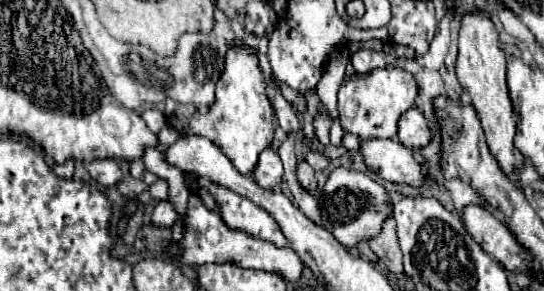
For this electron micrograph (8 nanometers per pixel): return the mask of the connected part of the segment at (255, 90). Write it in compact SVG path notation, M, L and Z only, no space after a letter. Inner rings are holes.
M233 45L225 57L225 69L221 79L215 85L215 101L205 115L189 115L187 107L167 99L165 117L171 127L183 127L185 135L201 135L213 141L225 157L235 165L241 173L253 173L253 165L257 165L257 157L261 149L269 147L273 141L273 107L267 97L267 81L259 67L257 53L247 45Z

